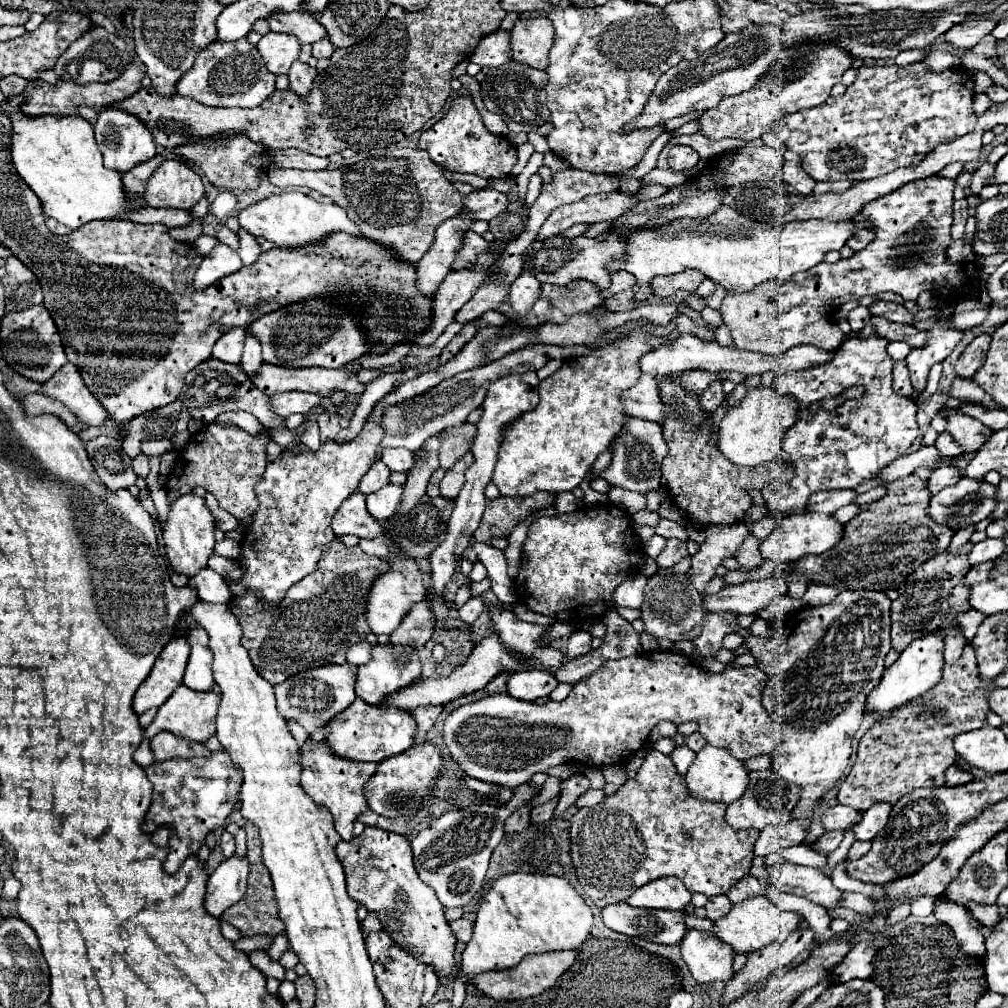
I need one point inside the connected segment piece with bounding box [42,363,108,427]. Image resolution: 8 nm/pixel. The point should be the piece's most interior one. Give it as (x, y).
(67, 386)

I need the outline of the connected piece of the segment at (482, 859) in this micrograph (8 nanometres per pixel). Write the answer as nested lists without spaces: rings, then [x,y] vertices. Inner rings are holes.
[[[522,783],[512,789],[512,799],[506,805],[468,805],[456,811],[442,813],[428,829],[420,831],[412,839],[414,867],[420,879],[436,891],[436,897],[444,907],[464,907],[480,891],[494,847],[504,837],[504,821],[536,795],[532,783]]]

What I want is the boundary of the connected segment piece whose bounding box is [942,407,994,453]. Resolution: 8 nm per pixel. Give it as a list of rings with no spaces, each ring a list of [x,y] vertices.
[[[942,407],[942,411],[948,417],[946,431],[954,437],[954,441],[966,453],[970,453],[970,447],[982,447],[986,443],[986,439],[990,439],[990,435],[994,433],[990,427],[986,427],[980,421],[964,415],[962,411],[950,411],[946,407]]]

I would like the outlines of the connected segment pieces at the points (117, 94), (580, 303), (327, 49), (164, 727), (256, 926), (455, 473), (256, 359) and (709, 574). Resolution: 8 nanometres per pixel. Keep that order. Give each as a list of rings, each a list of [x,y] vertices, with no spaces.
[[[134,59],[126,69],[124,73],[110,81],[110,83],[86,83],[86,85],[78,85],[78,83],[72,83],[72,81],[58,81],[56,85],[50,85],[50,83],[42,83],[42,85],[36,85],[36,81],[26,81],[26,89],[22,91],[22,97],[24,97],[24,103],[20,105],[20,111],[28,117],[40,117],[40,115],[56,115],[56,117],[62,117],[62,115],[78,115],[78,107],[86,105],[86,107],[92,107],[94,111],[102,111],[104,107],[112,105],[112,103],[118,103],[130,95],[134,95],[138,89],[140,89],[140,79],[146,75],[146,67]]]
[[[574,279],[568,285],[542,283],[540,299],[550,301],[564,315],[574,315],[578,311],[592,311],[604,305],[602,289],[586,279]]]
[[[324,37],[324,39],[316,41],[316,43],[312,45],[312,49],[314,49],[314,57],[316,57],[316,59],[322,59],[322,57],[330,57],[330,55],[332,55],[334,45]]]
[[[180,685],[168,697],[168,701],[158,709],[158,713],[156,713],[154,721],[150,723],[150,727],[144,729],[144,737],[152,739],[160,731],[170,731],[170,733],[174,733],[178,737],[186,737],[186,739],[204,743],[216,731],[216,705],[218,705],[218,695],[214,691],[200,693],[200,691],[188,689],[186,685]]]
[[[246,822],[245,831],[247,835],[247,857],[250,859],[250,863],[252,863],[250,877],[248,877],[248,891],[236,905],[226,909],[220,919],[230,923],[230,925],[234,925],[236,929],[240,929],[244,937],[256,935],[256,933],[266,933],[266,935],[276,937],[278,933],[284,931],[284,923],[282,923],[282,919],[278,919],[278,909],[276,909],[276,903],[274,903],[274,891],[270,887],[270,873],[268,873],[263,859],[260,857],[258,828],[250,822]]]
[[[468,451],[464,457],[460,457],[460,459],[454,463],[452,469],[446,471],[446,475],[444,475],[442,483],[440,483],[440,495],[442,495],[444,499],[456,499],[456,497],[458,497],[458,493],[460,493],[460,489],[462,489],[462,485],[464,485],[464,473],[466,473],[466,469],[468,469],[472,463],[474,463],[474,455]]]
[[[246,329],[246,345],[244,345],[244,353],[242,353],[242,371],[246,375],[254,375],[254,371],[258,371],[262,363],[262,353],[260,353],[260,341]]]
[[[744,523],[714,525],[706,529],[706,541],[700,545],[698,553],[692,555],[692,567],[686,573],[698,593],[704,595],[710,579],[716,575],[716,569],[724,559],[736,555],[748,533],[750,529]]]

